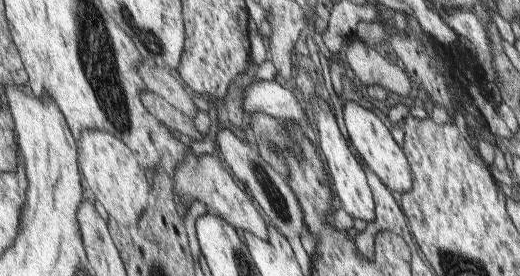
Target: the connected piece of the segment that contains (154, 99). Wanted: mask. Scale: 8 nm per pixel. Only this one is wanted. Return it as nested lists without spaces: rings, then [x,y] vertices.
[[[144,92],[142,101],[143,106],[149,108],[149,111],[172,131],[180,132],[187,138],[202,140],[201,134],[195,130],[193,119],[177,111],[157,95],[150,96],[148,92]]]

